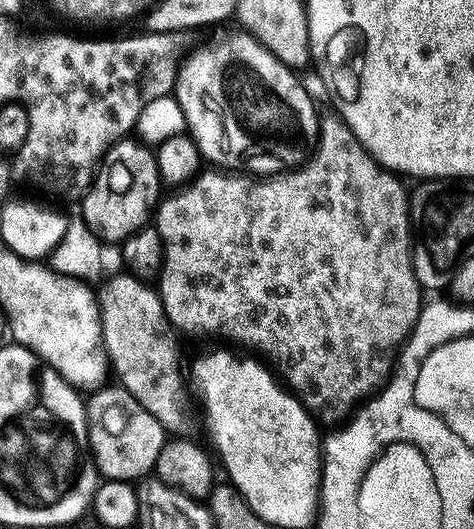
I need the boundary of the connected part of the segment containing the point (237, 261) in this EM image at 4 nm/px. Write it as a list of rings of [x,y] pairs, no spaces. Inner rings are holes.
[[[323,117],[317,144],[302,165],[270,179],[256,179],[251,175],[236,175],[231,171],[200,172],[172,197],[164,196],[153,214],[153,228],[163,240],[163,268],[157,278],[157,292],[165,307],[165,315],[171,320],[172,329],[191,337],[219,337],[252,349],[278,376],[282,384],[300,401],[308,413],[324,426],[335,427],[346,422],[356,412],[360,403],[366,402],[376,391],[387,384],[396,364],[401,346],[410,337],[419,317],[421,282],[411,265],[412,218],[409,216],[409,193],[398,176],[383,168],[371,158],[363,144],[353,135],[342,117]]]

